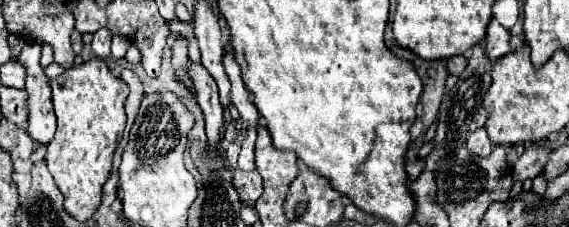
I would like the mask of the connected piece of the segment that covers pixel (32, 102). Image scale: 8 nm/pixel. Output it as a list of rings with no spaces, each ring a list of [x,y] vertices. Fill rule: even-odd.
[[[27,42],[19,56],[19,62],[27,70],[25,92],[27,92],[27,134],[37,144],[47,144],[55,134],[55,112],[51,102],[49,78],[45,76],[41,64],[41,46],[37,42]]]

